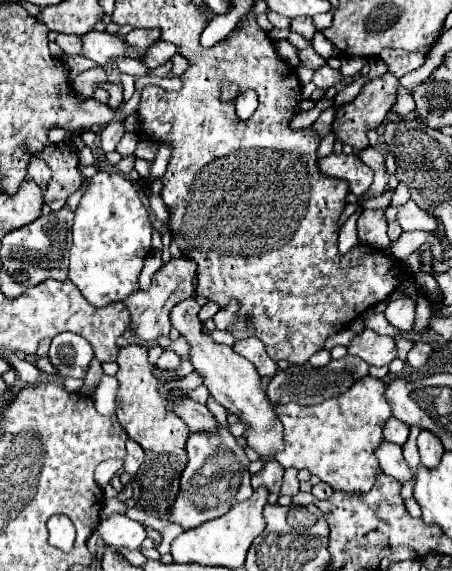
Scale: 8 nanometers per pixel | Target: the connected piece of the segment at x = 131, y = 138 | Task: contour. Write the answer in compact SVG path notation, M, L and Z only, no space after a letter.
M126 132L122 140L118 143L116 151L122 155L123 158L134 154L138 144L138 136L135 133Z

